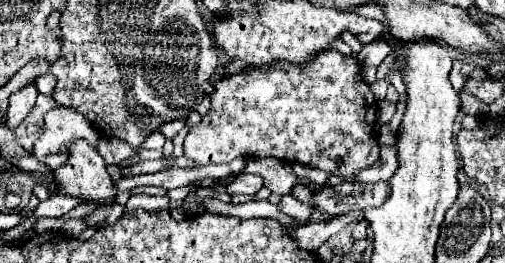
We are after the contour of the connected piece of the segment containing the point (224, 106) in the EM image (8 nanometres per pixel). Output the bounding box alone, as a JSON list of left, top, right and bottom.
[184,49,380,181]

